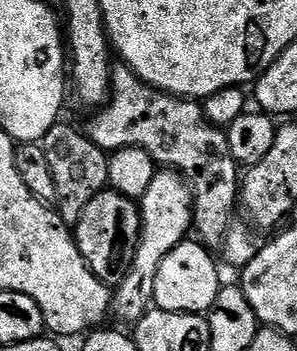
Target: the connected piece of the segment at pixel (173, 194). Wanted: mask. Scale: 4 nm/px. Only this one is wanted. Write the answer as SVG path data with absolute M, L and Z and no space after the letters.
M170 169L156 170L153 181L149 181L149 189L145 189L142 199L137 203L139 209L139 241L135 245L135 253L131 257L123 279L113 291L113 315L124 319L128 325L138 323L155 298L155 282L157 269L161 269L161 261L178 243L188 238L193 227L194 207L191 204L191 188L187 180L178 171Z

